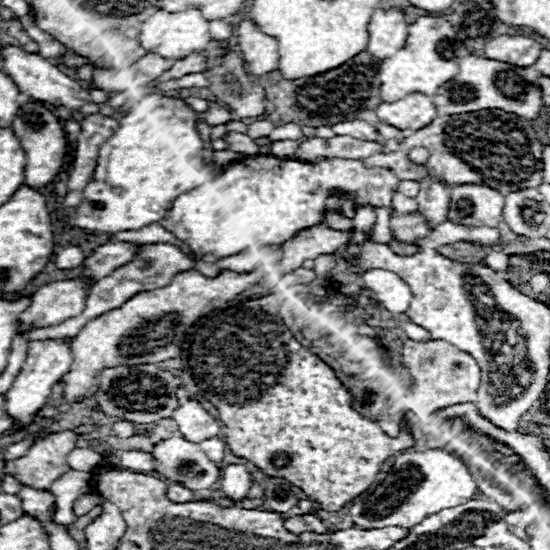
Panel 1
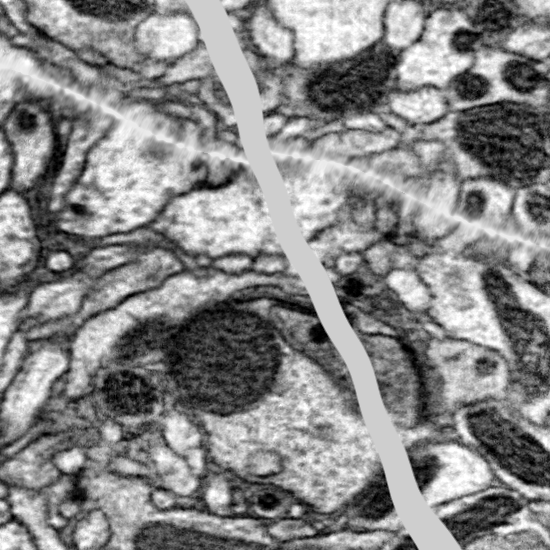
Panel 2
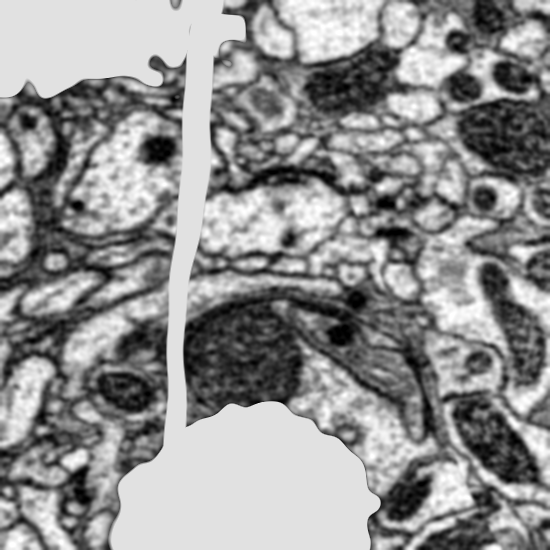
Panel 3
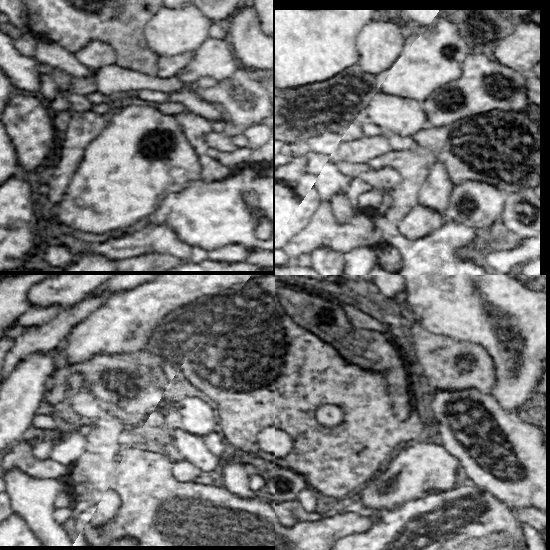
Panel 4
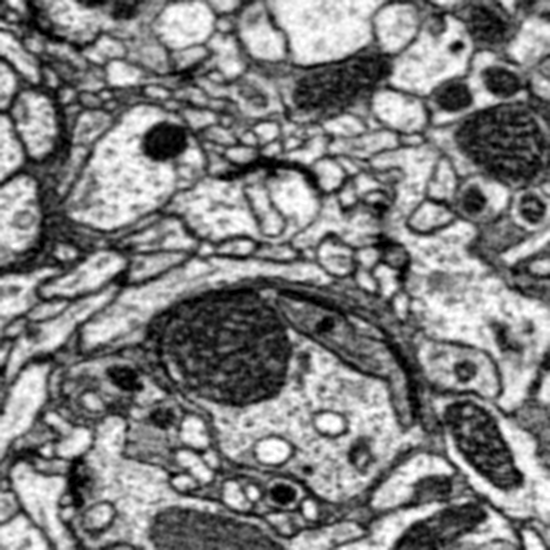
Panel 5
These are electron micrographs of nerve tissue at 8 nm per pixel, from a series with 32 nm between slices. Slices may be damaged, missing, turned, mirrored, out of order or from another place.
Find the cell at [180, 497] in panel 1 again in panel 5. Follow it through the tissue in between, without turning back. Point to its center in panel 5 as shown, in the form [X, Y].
[183, 483]

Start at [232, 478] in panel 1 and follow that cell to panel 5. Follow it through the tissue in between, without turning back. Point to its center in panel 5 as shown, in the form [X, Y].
[232, 494]

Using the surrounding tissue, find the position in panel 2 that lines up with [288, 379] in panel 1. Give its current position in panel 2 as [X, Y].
[277, 383]

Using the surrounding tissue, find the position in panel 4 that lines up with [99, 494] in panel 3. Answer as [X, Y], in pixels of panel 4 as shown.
[92, 487]

